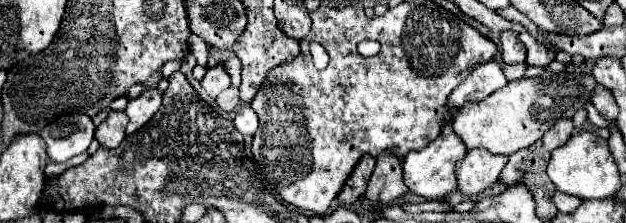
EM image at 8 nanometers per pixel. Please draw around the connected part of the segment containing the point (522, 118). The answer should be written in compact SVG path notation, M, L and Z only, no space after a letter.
M566 68L554 74L546 70L542 80L514 80L480 102L466 102L458 112L456 120L452 122L452 128L456 136L466 144L466 150L484 148L490 154L512 154L522 146L534 144L538 138L542 138L556 120L564 116L572 118L574 112L584 108L584 102L590 100L594 86L596 80L588 72L576 72L572 68Z

